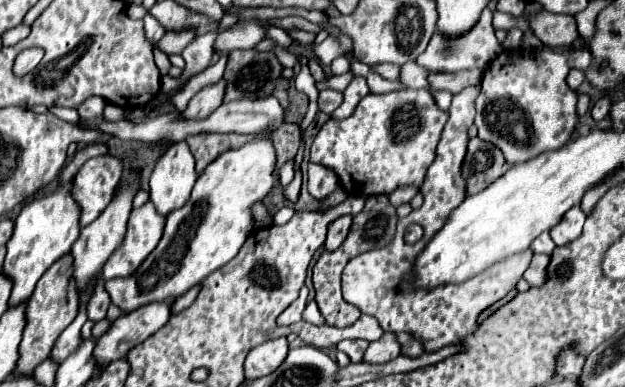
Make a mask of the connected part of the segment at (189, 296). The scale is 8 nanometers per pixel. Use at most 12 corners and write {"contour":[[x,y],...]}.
{"contour":[[198,285],[172,303],[170,315],[182,311],[196,299]]}

